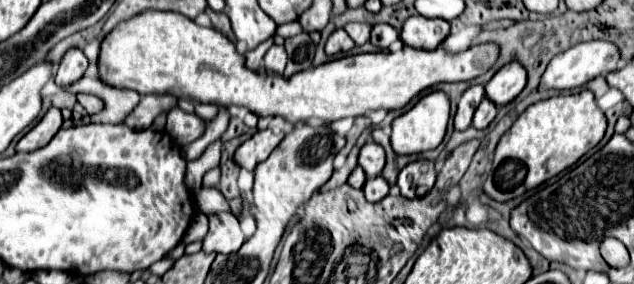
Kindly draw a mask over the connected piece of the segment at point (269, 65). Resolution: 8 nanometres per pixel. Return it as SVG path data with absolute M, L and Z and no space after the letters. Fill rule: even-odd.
M272 45L268 49L268 53L264 55L264 69L266 73L276 73L280 75L286 67L286 49L284 47L278 47L278 45Z

